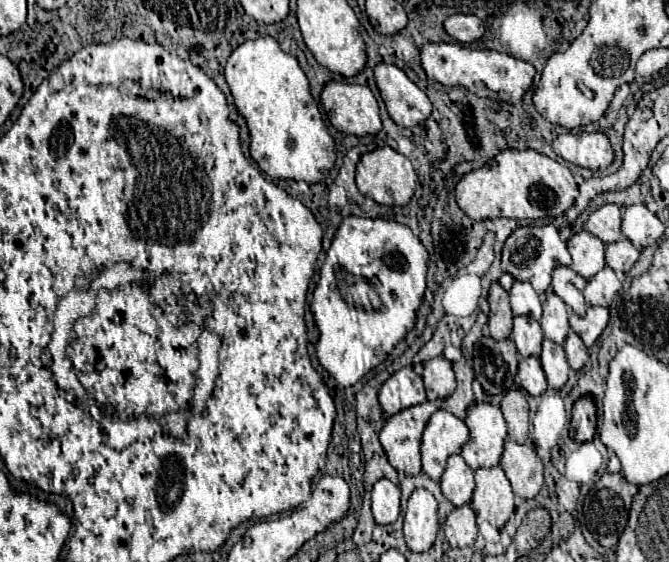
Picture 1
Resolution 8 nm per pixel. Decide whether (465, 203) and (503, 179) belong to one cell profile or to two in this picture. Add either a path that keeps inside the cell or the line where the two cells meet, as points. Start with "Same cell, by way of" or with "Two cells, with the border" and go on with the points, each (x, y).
Same cell, by way of (509, 187)

